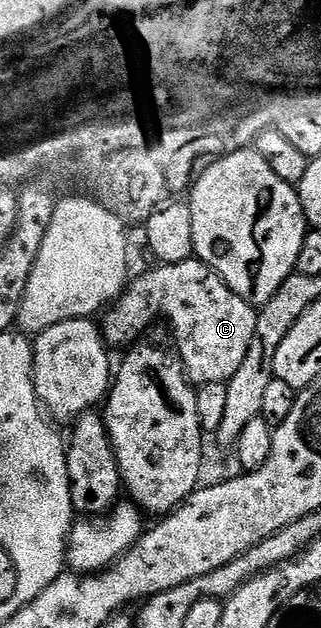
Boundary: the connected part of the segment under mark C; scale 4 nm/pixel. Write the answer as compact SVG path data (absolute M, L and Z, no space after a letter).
M197 259L147 268L135 281L133 278L127 284L122 296L113 302L105 313L106 322L101 322L100 328L107 346L110 347L133 346L151 328L149 325L158 316L162 316L170 324L168 329L176 342L176 352L195 386L228 382L232 379L232 375L236 375L236 371L240 371L240 363L244 363L244 355L248 355L248 347L252 347L252 335L256 335L258 318L258 309L255 306L240 299L240 295L232 292L224 283L224 279L220 279L215 269L208 268L203 261Z

